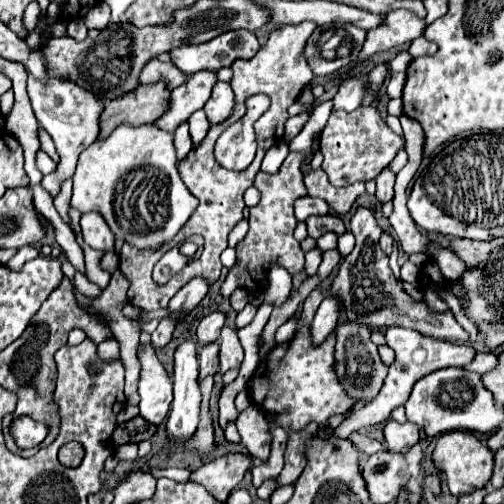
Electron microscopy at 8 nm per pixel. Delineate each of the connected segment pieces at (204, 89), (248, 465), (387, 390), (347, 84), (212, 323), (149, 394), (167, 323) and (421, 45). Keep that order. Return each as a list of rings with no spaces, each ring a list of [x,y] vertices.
[[[196,72],[184,82],[180,88],[174,88],[168,100],[168,108],[162,116],[158,116],[152,124],[166,132],[174,132],[182,122],[190,118],[196,110],[200,110],[210,98],[212,84],[216,82],[214,72]]]
[[[226,454],[212,458],[208,464],[192,472],[190,482],[202,484],[218,502],[226,502],[228,494],[242,482],[244,474],[262,460],[252,454]]]
[[[388,328],[386,330],[386,342],[396,352],[396,358],[394,358],[392,366],[390,366],[390,372],[388,372],[388,376],[384,380],[384,386],[382,386],[380,394],[376,396],[376,400],[362,406],[358,412],[354,412],[354,416],[346,418],[338,428],[334,428],[332,430],[334,438],[348,438],[350,432],[356,432],[360,428],[374,426],[374,424],[378,424],[382,420],[388,420],[390,412],[394,408],[406,404],[406,400],[410,396],[410,390],[412,390],[416,380],[420,380],[422,376],[426,376],[426,374],[430,374],[434,370],[440,370],[440,368],[468,366],[476,356],[476,350],[472,346],[468,346],[468,344],[452,344],[452,342],[422,336],[416,330],[404,330],[404,328]]]
[[[346,78],[344,84],[340,84],[336,96],[332,98],[332,110],[348,110],[352,112],[354,108],[358,108],[362,104],[364,98],[364,88],[366,82],[364,80],[356,80],[356,78]]]
[[[212,312],[212,314],[208,314],[202,322],[200,322],[200,326],[198,326],[198,330],[196,330],[196,336],[198,336],[198,342],[204,346],[204,344],[212,344],[212,342],[216,342],[218,338],[220,338],[220,330],[222,330],[222,326],[224,326],[224,314],[222,312]]]
[[[146,344],[144,352],[138,356],[140,360],[140,380],[138,380],[138,394],[140,394],[140,416],[144,416],[152,424],[160,424],[172,402],[172,380],[160,360],[154,354],[154,348]]]
[[[170,318],[160,320],[158,328],[152,332],[152,346],[154,346],[154,348],[164,348],[164,346],[172,340],[174,326],[176,326],[176,322],[172,322]]]
[[[424,36],[416,38],[416,40],[410,44],[410,48],[408,48],[408,52],[410,52],[414,58],[418,58],[418,56],[432,56],[436,50],[438,50],[438,46],[436,46],[434,42],[426,40]]]

